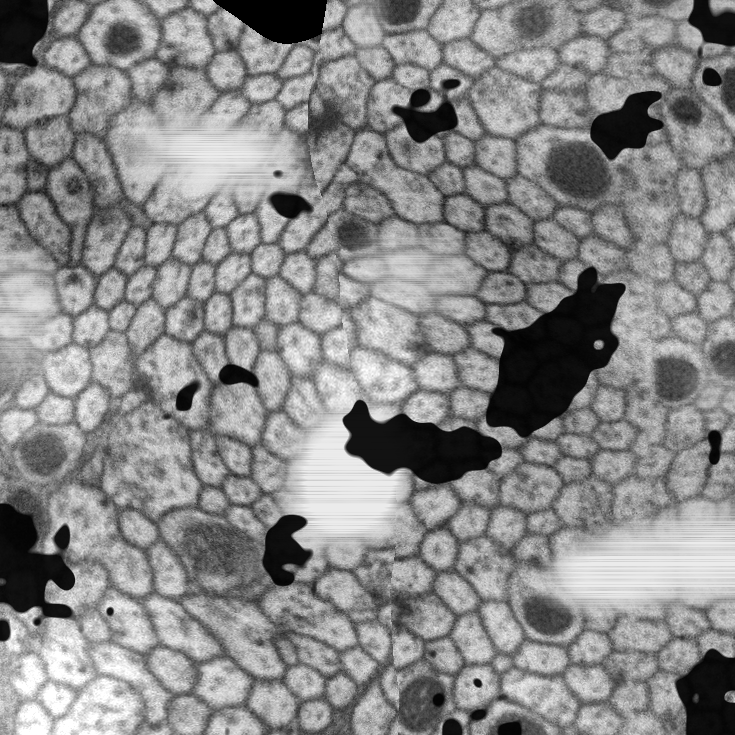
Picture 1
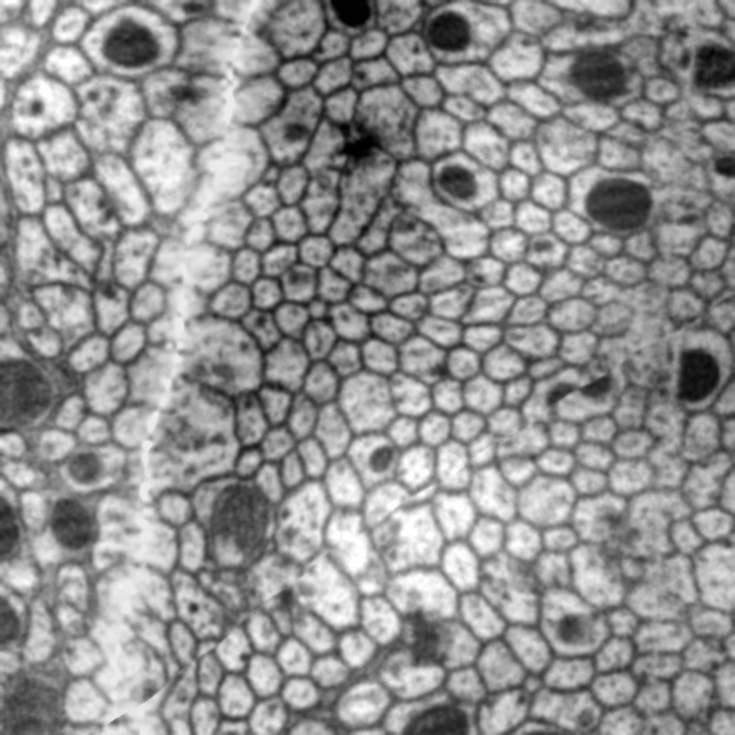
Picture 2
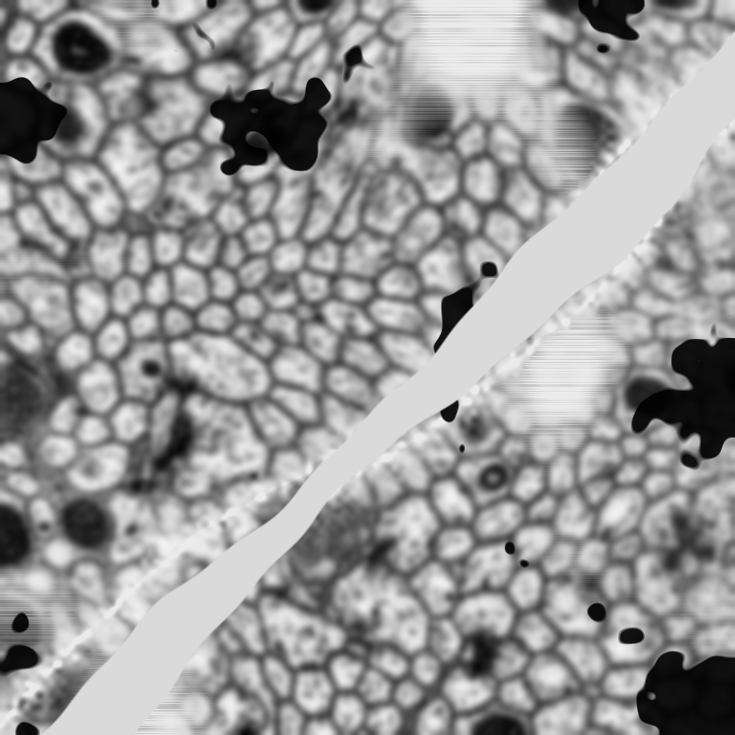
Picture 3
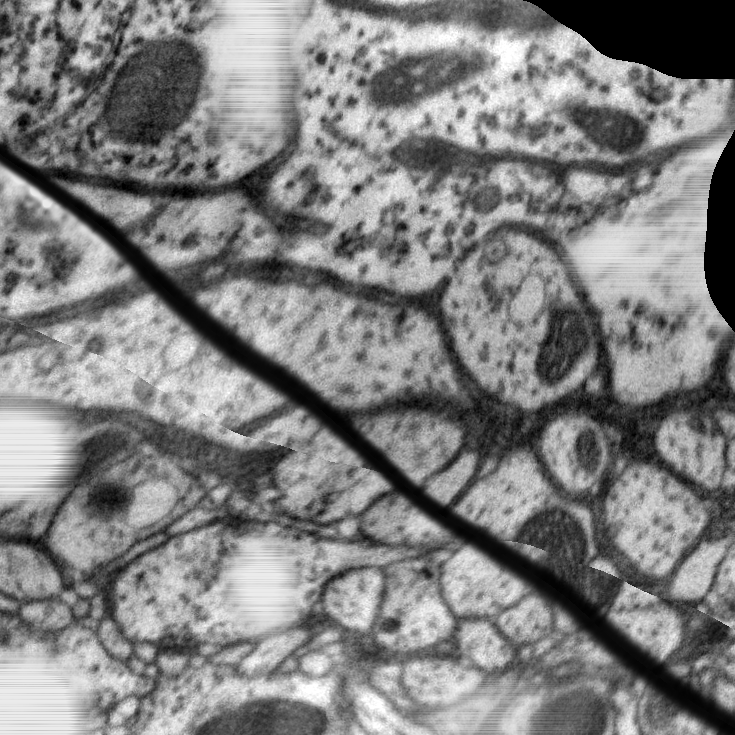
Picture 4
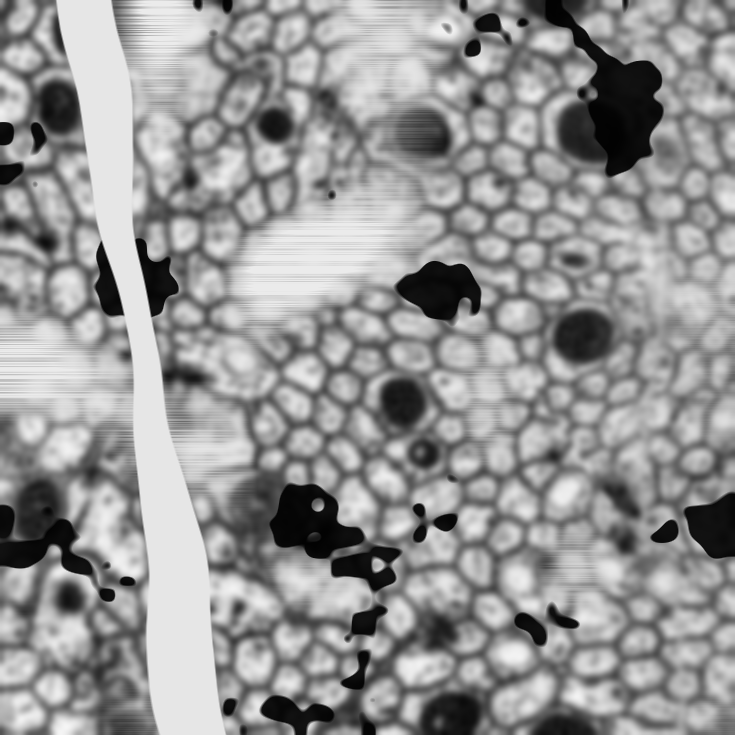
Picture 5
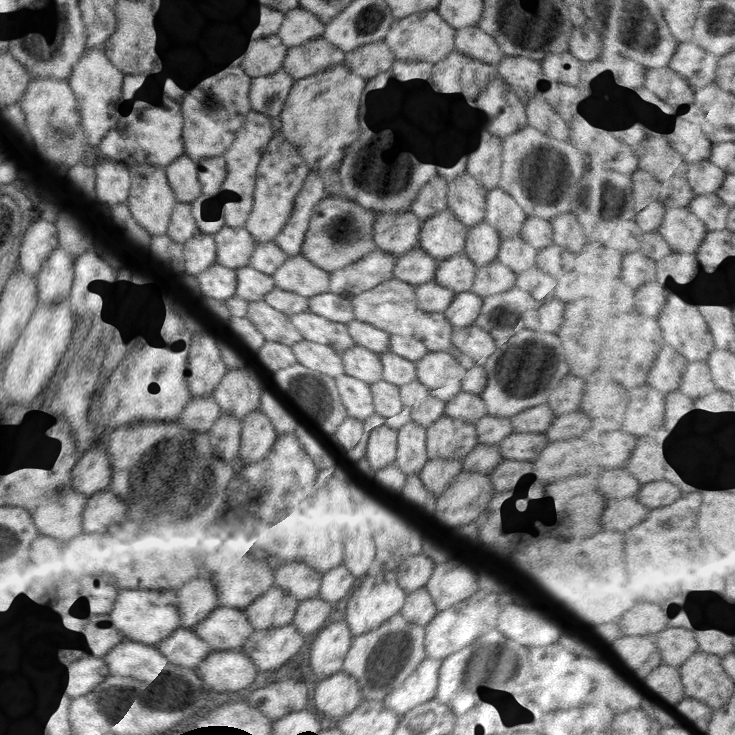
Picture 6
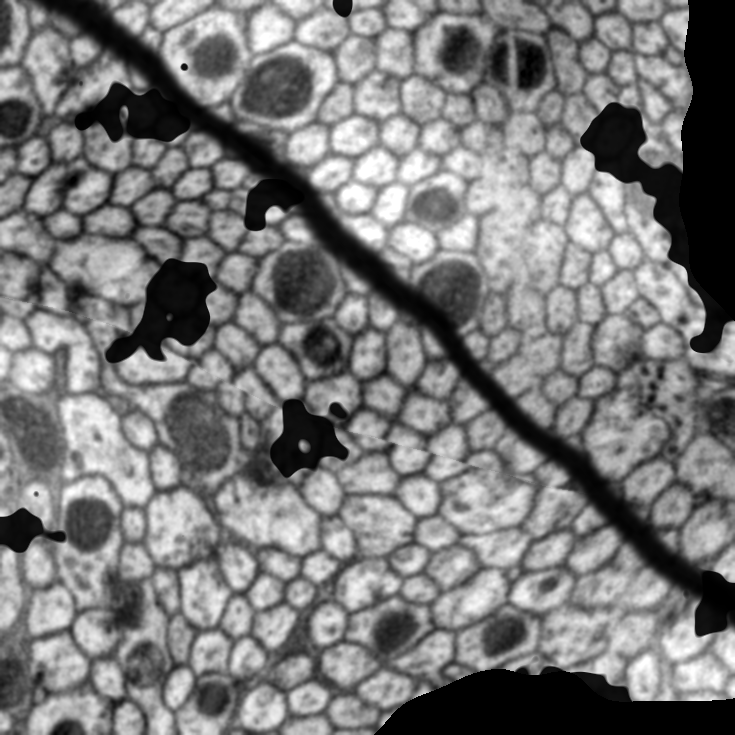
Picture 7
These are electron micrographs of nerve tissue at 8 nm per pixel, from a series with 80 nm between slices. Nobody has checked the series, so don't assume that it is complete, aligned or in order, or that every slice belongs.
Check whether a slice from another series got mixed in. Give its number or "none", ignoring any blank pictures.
4

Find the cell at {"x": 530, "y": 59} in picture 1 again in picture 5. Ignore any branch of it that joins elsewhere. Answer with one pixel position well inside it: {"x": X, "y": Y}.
{"x": 555, "y": 43}

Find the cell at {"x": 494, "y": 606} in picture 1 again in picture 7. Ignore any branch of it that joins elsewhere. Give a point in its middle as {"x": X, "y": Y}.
{"x": 498, "y": 549}

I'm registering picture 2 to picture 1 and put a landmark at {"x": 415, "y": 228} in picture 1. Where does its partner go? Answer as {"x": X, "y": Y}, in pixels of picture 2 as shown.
{"x": 459, "y": 264}

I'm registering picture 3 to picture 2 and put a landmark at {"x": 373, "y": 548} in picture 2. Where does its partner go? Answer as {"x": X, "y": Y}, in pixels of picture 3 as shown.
{"x": 447, "y": 574}

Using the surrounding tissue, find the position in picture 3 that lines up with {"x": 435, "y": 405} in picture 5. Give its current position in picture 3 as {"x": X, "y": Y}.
{"x": 503, "y": 430}

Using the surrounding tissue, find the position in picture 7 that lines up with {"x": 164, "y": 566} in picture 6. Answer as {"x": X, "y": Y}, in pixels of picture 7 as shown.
{"x": 201, "y": 535}

